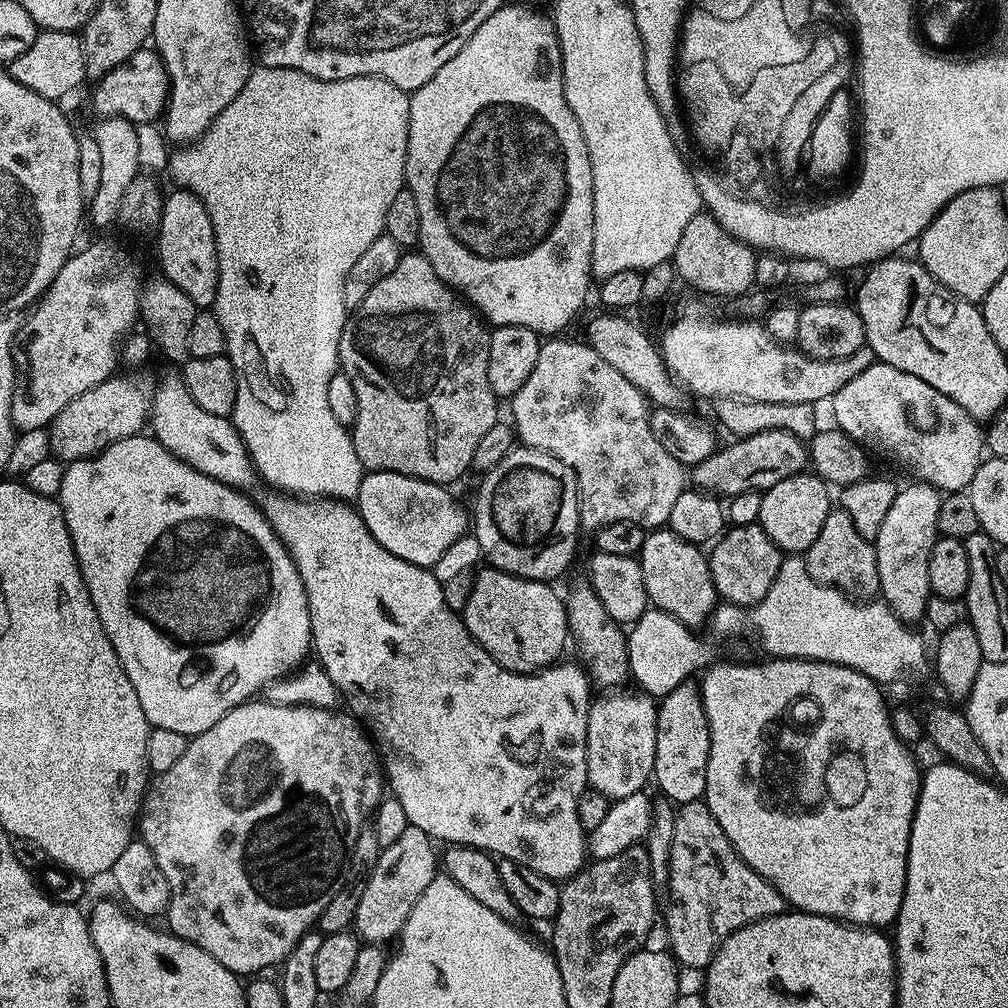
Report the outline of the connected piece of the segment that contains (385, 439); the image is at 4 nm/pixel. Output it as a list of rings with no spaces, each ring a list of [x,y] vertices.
[[[412,250],[401,255],[398,266],[394,266],[394,270],[390,270],[390,274],[386,274],[386,278],[382,278],[382,282],[374,282],[374,286],[370,286],[370,294],[366,294],[366,298],[362,298],[360,305],[351,309],[350,315],[345,319],[340,339],[339,363],[339,367],[350,378],[350,383],[354,386],[354,394],[358,394],[358,414],[350,426],[350,435],[354,454],[358,454],[358,462],[362,462],[364,469],[368,472],[406,474],[410,478],[452,486],[452,483],[464,471],[472,468],[474,450],[478,450],[478,442],[482,442],[482,437],[498,423],[498,416],[496,416],[498,397],[490,386],[488,377],[489,335],[485,321],[477,315],[472,305],[453,292],[449,284],[442,282],[442,278],[438,278],[438,274],[434,274],[434,266],[430,266],[424,253],[419,250]]]

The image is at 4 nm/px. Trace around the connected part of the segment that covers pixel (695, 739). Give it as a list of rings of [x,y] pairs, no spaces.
[[[687,682],[662,697],[656,710],[656,753],[652,775],[654,784],[660,787],[659,795],[676,806],[701,799],[706,790],[706,762],[709,754],[710,726],[700,697],[700,689],[695,683]]]

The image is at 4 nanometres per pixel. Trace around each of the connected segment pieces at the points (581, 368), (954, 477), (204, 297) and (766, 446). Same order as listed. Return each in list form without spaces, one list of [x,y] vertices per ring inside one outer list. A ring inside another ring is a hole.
[[[548,338],[538,350],[538,362],[530,378],[510,397],[511,427],[517,441],[554,454],[576,476],[580,503],[580,527],[595,530],[610,522],[634,522],[646,530],[665,527],[674,502],[686,491],[686,468],[658,443],[650,426],[650,401],[634,382],[629,382],[610,362],[605,362],[587,342]]]
[[[877,362],[855,375],[832,397],[830,407],[839,431],[846,433],[869,453],[874,452],[908,470],[913,479],[929,484],[937,491],[946,494],[965,491],[983,463],[986,438],[981,423],[922,378],[897,370],[889,364]]]
[[[172,190],[164,196],[164,209],[160,225],[155,233],[156,252],[160,255],[162,276],[194,302],[198,310],[208,310],[215,305],[218,294],[220,271],[218,270],[218,250],[214,238],[214,226],[206,206],[193,192]]]
[[[762,430],[762,434],[733,439],[732,444],[717,447],[702,462],[691,465],[690,480],[697,489],[717,498],[731,498],[743,492],[760,492],[782,482],[787,476],[799,476],[809,467],[810,452],[805,441],[786,430]]]

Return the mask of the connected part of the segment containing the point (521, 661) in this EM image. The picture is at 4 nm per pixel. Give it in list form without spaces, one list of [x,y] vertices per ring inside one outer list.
[[[481,567],[474,576],[463,622],[470,635],[506,670],[535,674],[557,663],[563,657],[564,643],[570,640],[565,601],[552,587],[551,583],[527,580],[500,568]]]

